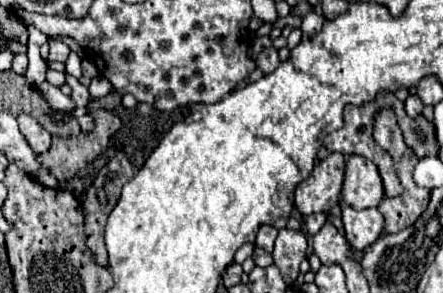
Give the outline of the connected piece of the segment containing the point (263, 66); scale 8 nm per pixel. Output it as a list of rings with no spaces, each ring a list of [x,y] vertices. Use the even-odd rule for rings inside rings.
[[[269,47],[269,49],[263,49],[257,57],[257,67],[269,75],[273,73],[277,67],[279,67],[279,57],[277,57],[277,49],[275,47]]]

